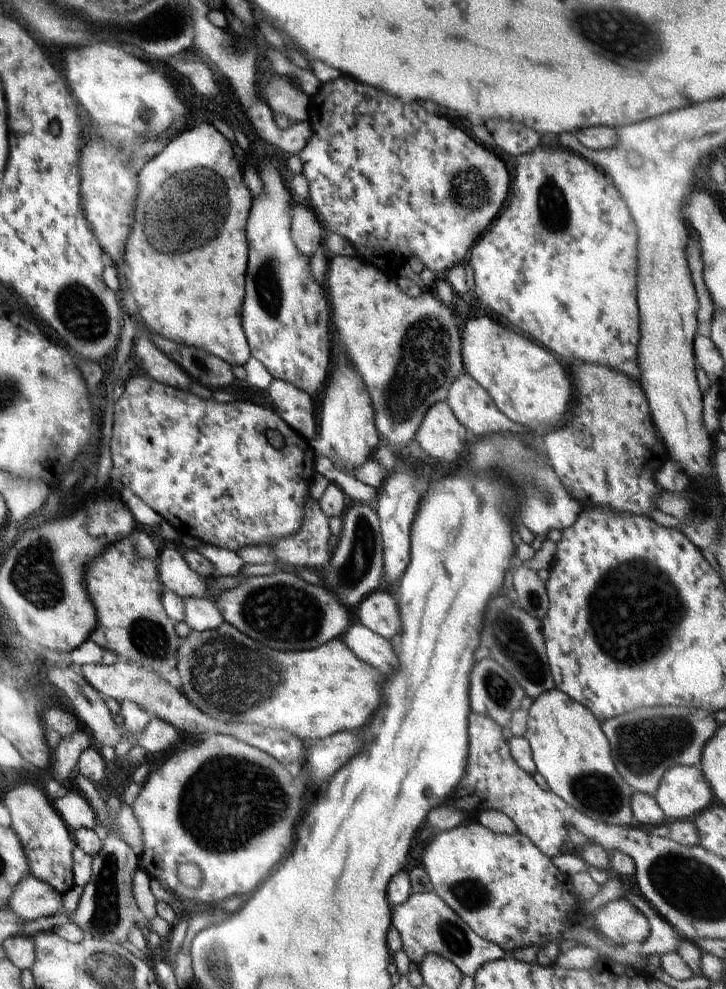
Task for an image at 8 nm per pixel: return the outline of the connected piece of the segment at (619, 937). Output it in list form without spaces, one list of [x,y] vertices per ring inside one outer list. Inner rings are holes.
[[[624,898],[609,902],[594,913],[594,931],[602,932],[615,945],[641,943],[650,936],[650,925],[646,917]]]

